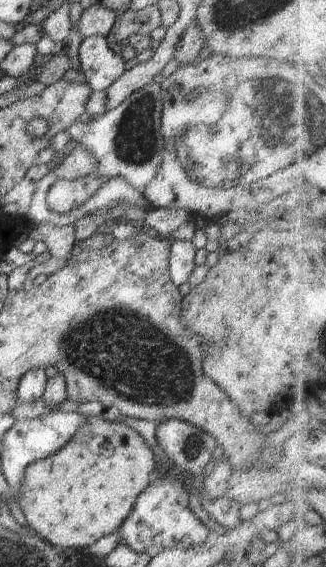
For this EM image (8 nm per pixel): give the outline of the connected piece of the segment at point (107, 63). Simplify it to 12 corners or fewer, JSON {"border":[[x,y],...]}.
{"border":[[109,36],[83,37],[81,71],[93,90],[125,72]]}

